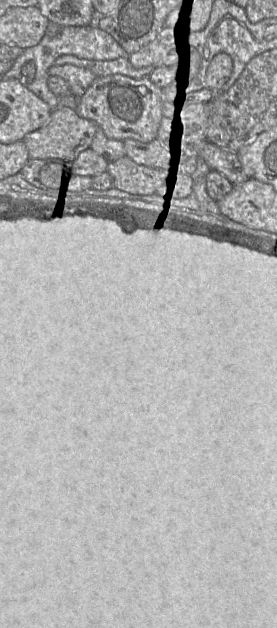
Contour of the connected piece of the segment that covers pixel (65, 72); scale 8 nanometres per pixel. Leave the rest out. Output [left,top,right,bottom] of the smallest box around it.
[48,64,97,109]

